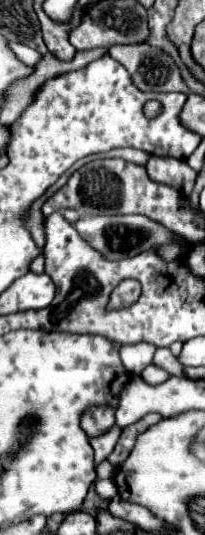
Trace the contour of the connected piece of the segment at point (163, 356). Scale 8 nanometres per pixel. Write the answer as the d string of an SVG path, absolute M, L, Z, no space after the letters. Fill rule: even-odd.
M158 348L153 358L153 364L167 370L171 376L183 376L183 366L175 360L169 348Z

